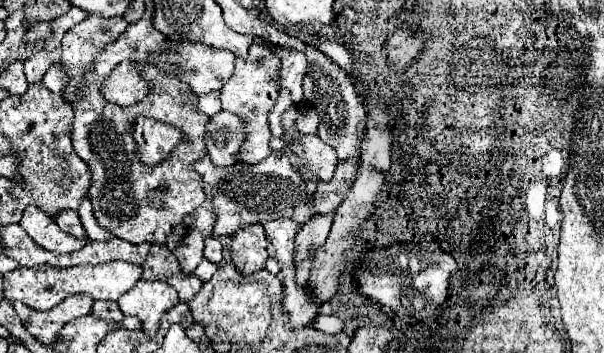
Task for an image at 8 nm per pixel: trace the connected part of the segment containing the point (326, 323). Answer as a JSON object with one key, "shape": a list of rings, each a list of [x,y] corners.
{"shape":[[[318,314],[316,320],[312,322],[312,328],[322,330],[322,332],[326,332],[326,334],[338,334],[338,332],[342,330],[342,326],[344,326],[342,320],[340,320],[338,316],[332,316],[332,314],[328,314],[328,316]]]}

